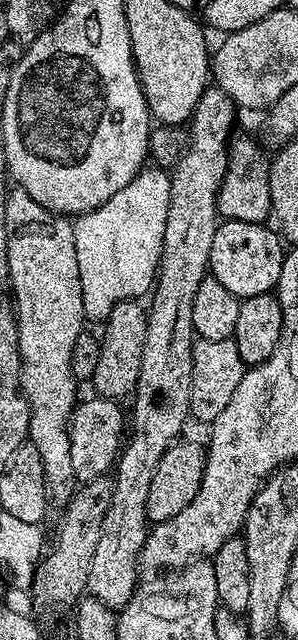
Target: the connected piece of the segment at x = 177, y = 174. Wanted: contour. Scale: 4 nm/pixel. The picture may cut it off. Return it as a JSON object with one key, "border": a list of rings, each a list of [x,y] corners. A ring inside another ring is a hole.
{"border":[[[205,89],[187,126],[187,130],[193,133],[189,147],[182,152],[177,167],[175,162],[171,170],[167,228],[161,264],[151,291],[153,307],[150,305],[147,310],[149,323],[143,348],[143,368],[131,398],[131,429],[115,463],[111,508],[107,508],[107,516],[103,516],[99,544],[95,547],[85,585],[88,597],[107,604],[114,612],[126,606],[139,589],[137,574],[147,533],[145,509],[155,468],[159,468],[165,453],[180,439],[177,437],[185,421],[191,418],[191,364],[195,341],[191,308],[199,284],[203,284],[209,274],[211,240],[215,240],[219,225],[217,193],[221,191],[229,167],[229,147],[237,113],[238,107],[222,90]]]}

